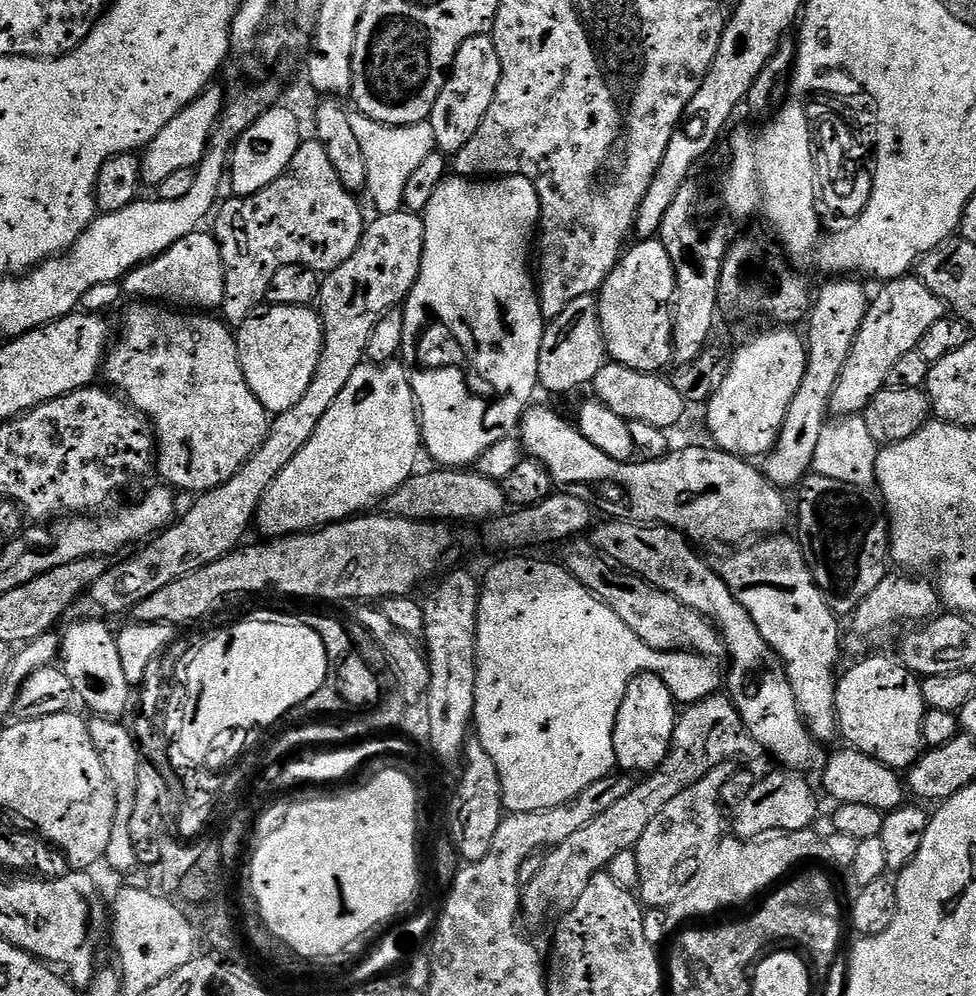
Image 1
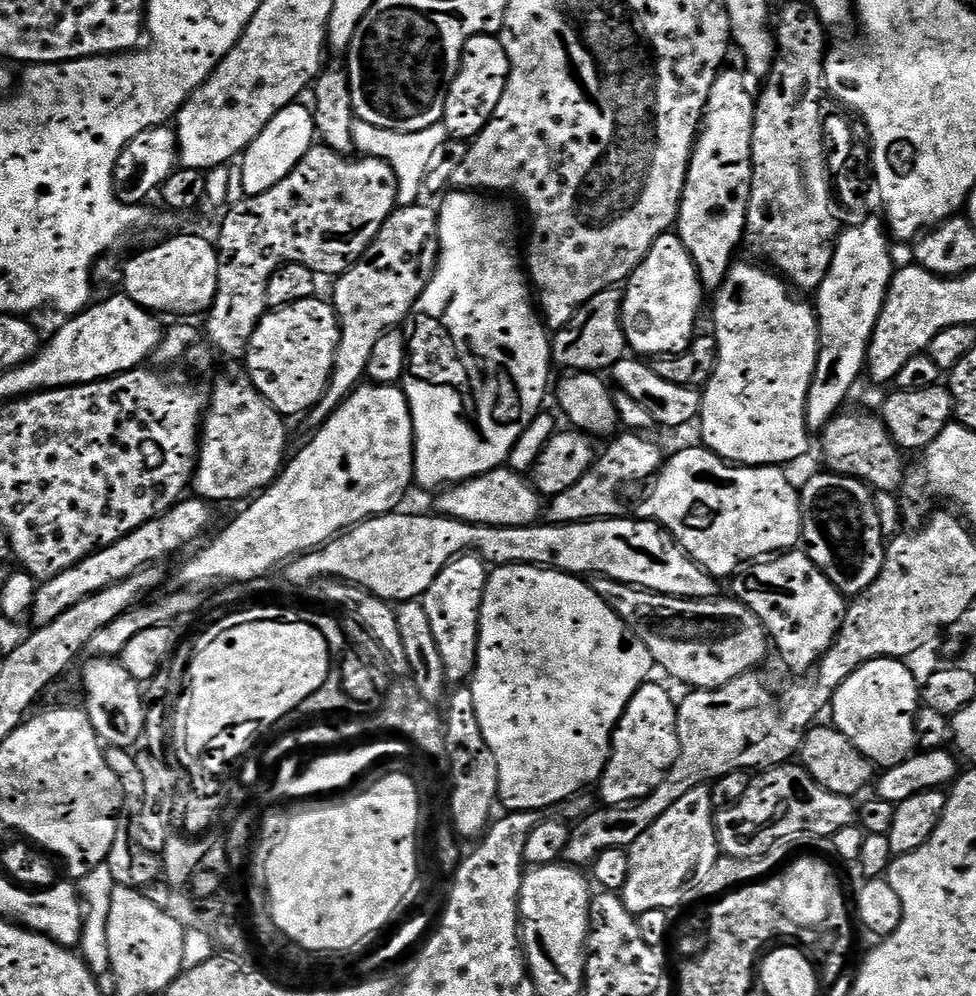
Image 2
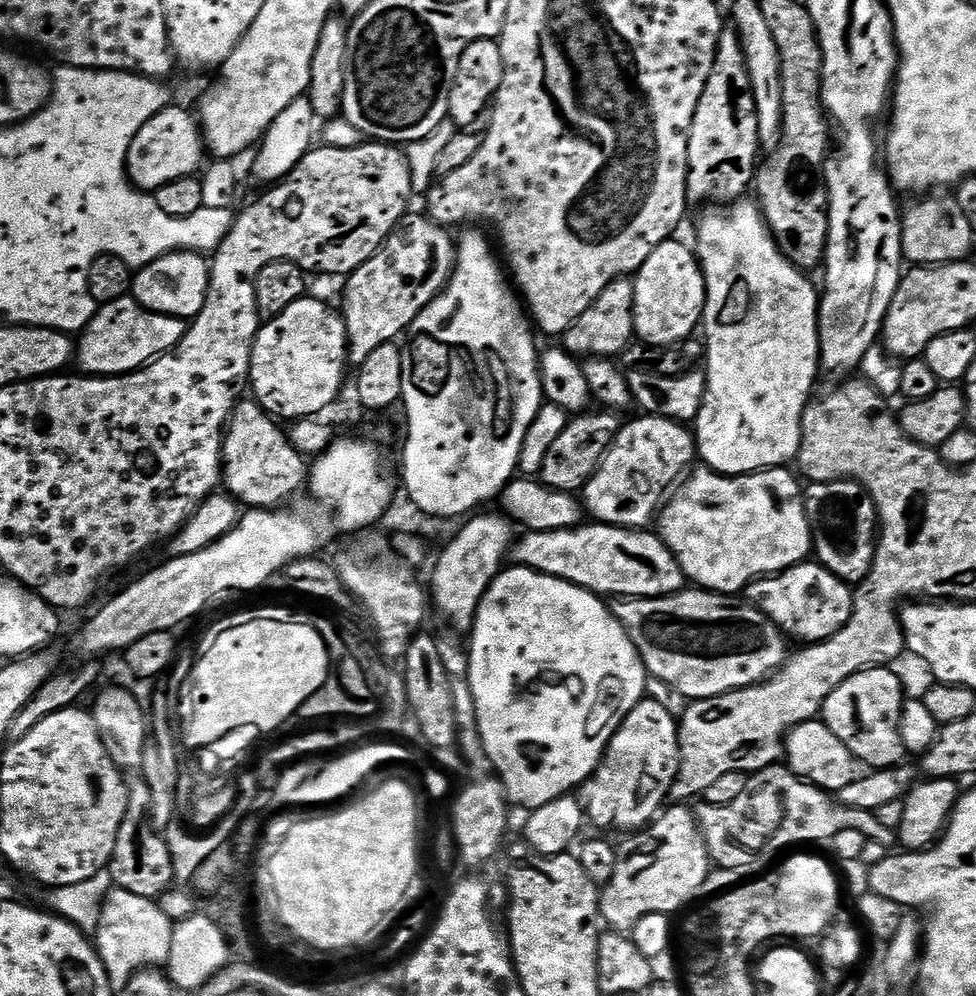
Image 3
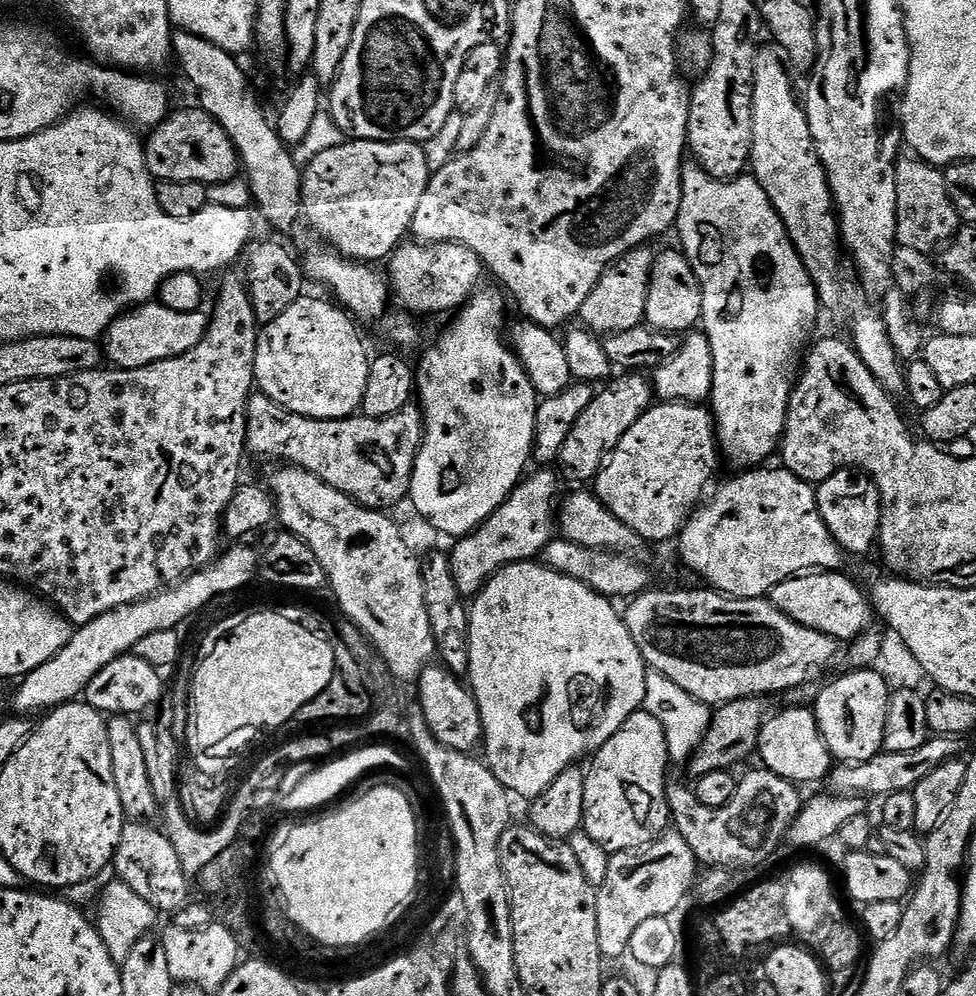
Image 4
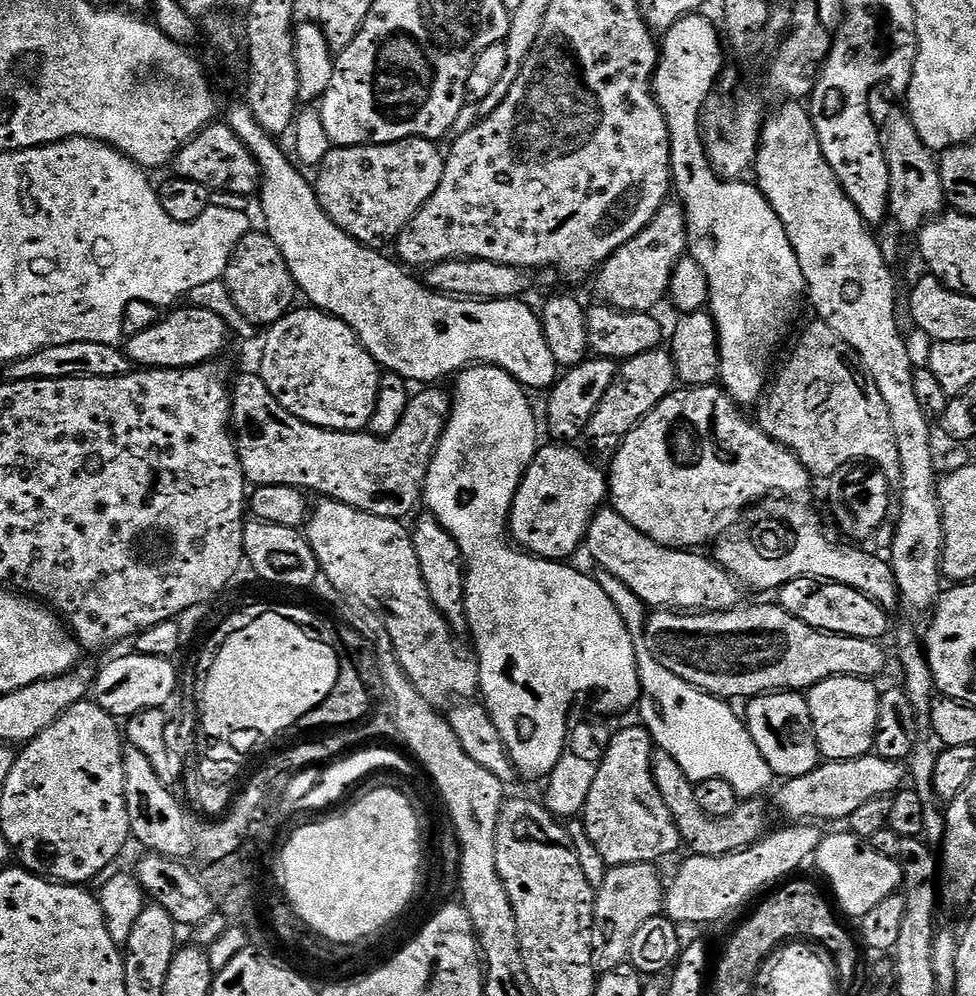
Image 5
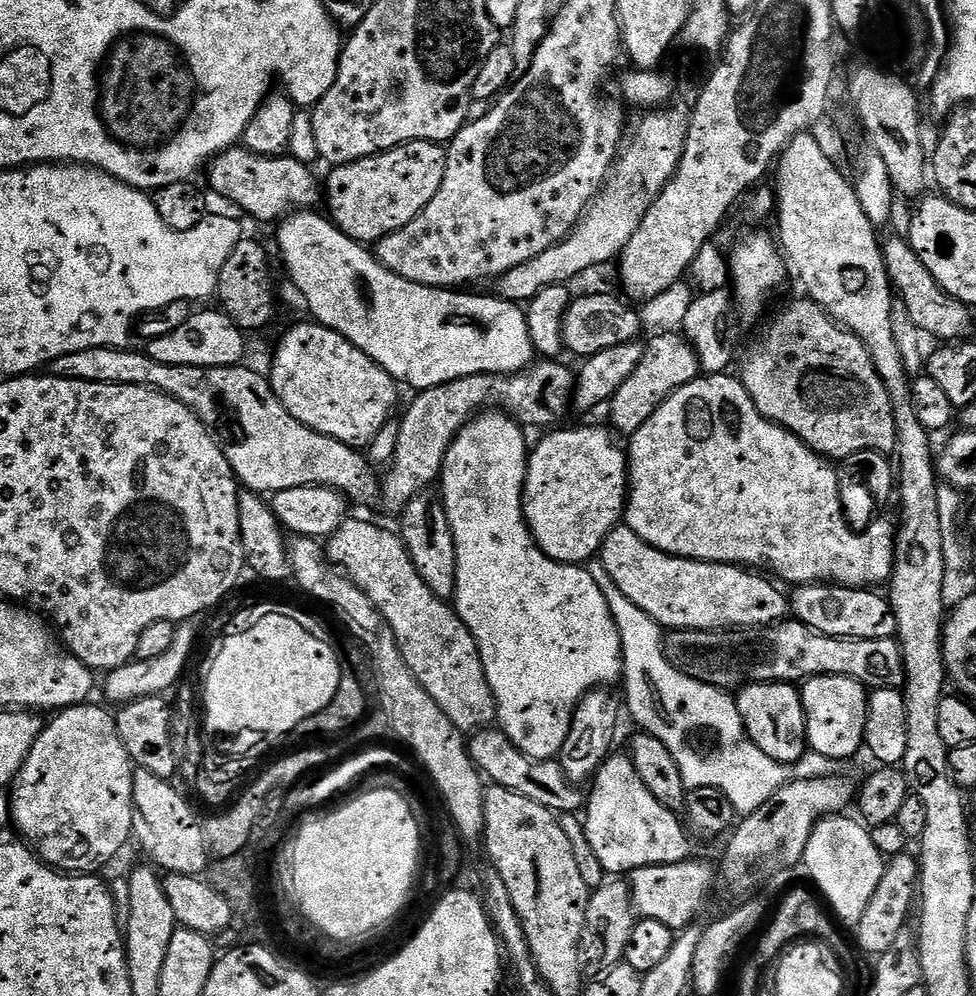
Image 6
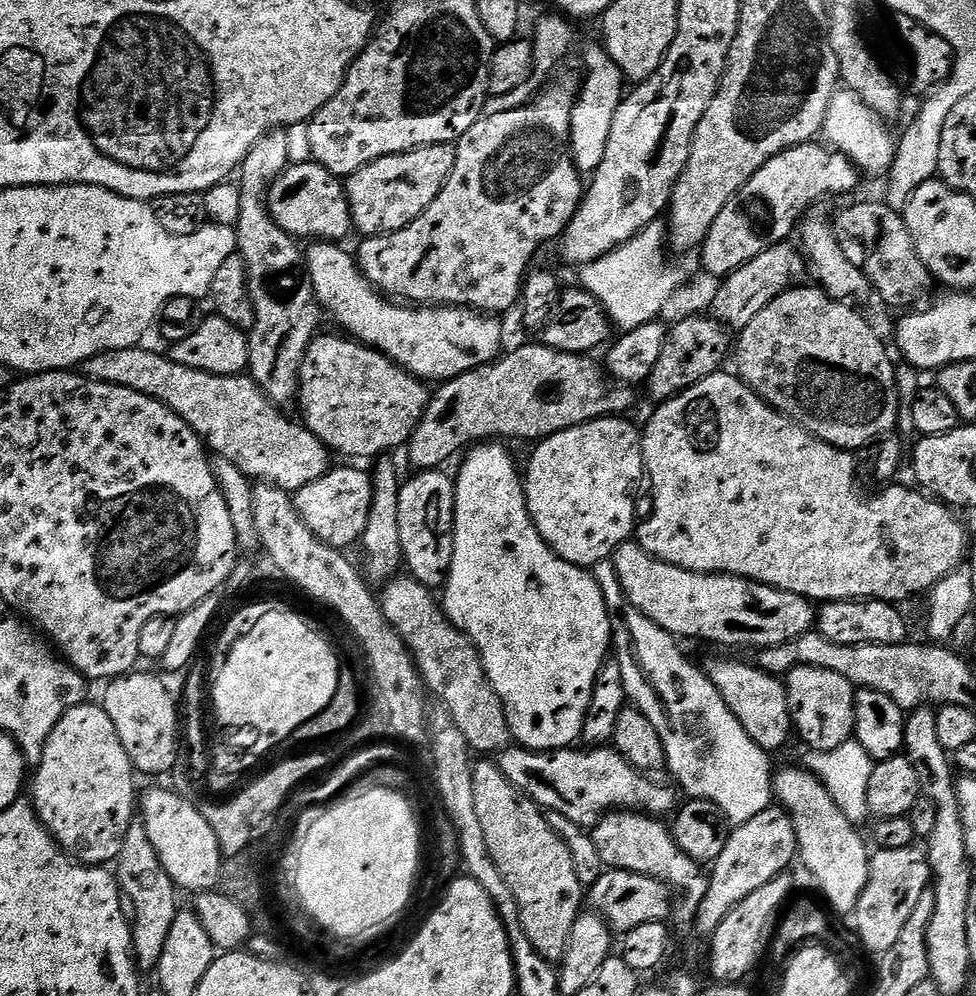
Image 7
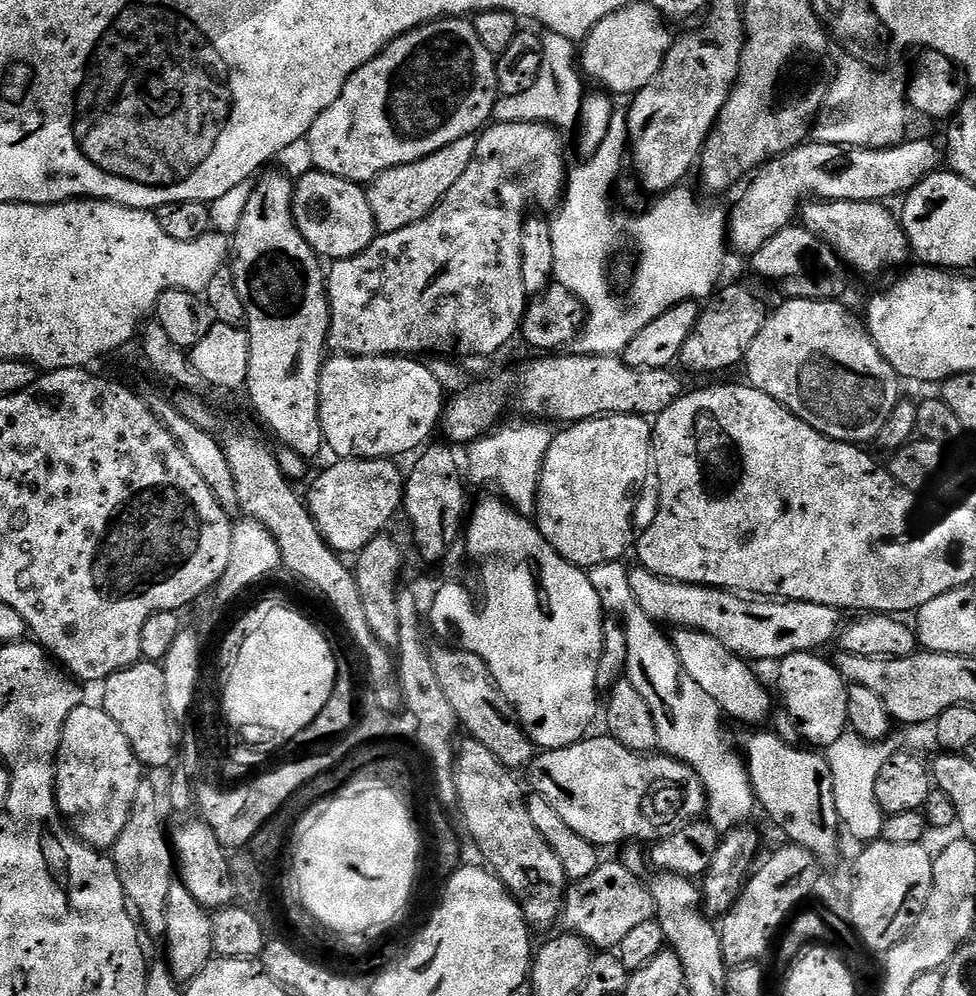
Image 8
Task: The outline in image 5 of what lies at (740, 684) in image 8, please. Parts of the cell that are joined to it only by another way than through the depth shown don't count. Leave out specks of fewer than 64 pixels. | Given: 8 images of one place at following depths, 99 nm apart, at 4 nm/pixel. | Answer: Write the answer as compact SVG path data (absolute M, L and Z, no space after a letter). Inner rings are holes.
M781 690L765 692L762 696L751 697L748 709L742 716L748 726L754 746L762 750L762 758L770 766L773 777L793 780L802 774L810 774L822 762L820 747L814 734L814 722L810 718L810 706L799 691Z

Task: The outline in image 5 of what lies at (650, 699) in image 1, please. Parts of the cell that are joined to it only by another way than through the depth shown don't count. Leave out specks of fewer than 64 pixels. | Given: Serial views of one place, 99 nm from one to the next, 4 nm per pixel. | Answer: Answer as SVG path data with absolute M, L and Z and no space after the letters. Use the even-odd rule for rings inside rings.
M637 726L613 731L601 758L601 768L590 787L582 819L590 842L598 846L598 854L610 866L660 862L663 856L681 851L678 826L674 826L674 818L670 818L670 810L666 810L666 802L662 802L662 794L654 786L653 751L652 735L647 728Z

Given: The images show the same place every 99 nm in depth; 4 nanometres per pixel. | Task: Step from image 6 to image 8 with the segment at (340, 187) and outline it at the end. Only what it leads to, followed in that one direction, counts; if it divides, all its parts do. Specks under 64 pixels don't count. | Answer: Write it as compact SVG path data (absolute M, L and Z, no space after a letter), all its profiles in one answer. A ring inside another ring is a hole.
M476 136L458 138L458 142L450 142L442 150L430 154L421 160L415 160L402 166L394 166L382 175L376 176L367 185L370 214L374 214L377 233L393 232L409 228L424 216L429 216L435 210L440 199L448 193L450 186L466 174L466 166L474 158Z

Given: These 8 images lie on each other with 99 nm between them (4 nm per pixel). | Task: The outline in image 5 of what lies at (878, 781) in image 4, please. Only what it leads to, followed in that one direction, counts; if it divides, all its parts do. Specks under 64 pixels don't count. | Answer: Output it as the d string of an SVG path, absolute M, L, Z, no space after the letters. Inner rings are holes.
M869 754L867 756L859 756L858 758L854 758L853 760L830 760L827 762L821 762L817 768L814 770L810 770L810 774L802 774L798 778L794 778L793 780L784 780L781 783L781 788L775 789L776 792L776 808L781 812L782 815L788 822L821 822L820 820L840 820L840 822L847 821L847 818L850 814L854 814L854 810L858 810L858 806L862 806L862 802L870 802L870 798L878 798L879 796L888 798L893 794L900 791L902 785L906 780L906 768L903 763L899 760L887 760L886 758L882 758L881 756L875 754Z

